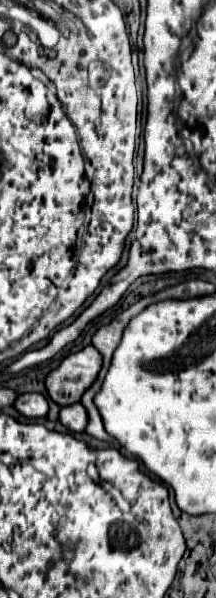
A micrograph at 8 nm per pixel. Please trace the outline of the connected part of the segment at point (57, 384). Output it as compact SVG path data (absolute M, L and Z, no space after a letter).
M86 346L84 350L66 356L62 364L46 376L48 396L60 406L78 402L84 390L94 382L100 366L102 356L94 346Z

